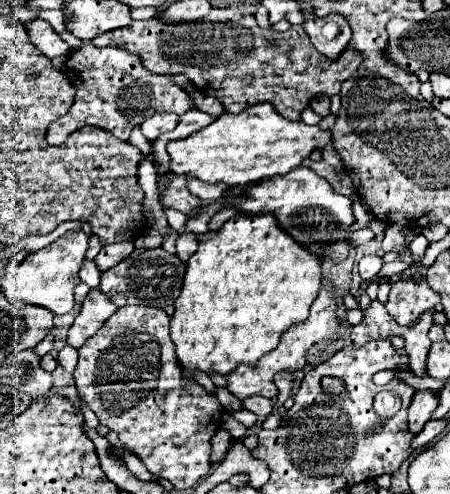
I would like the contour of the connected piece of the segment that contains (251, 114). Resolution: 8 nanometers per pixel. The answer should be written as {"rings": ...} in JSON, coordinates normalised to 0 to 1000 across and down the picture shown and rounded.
{"rings":[[[573,209],[569,217],[551,217],[538,229],[493,229],[476,249],[440,265],[436,273],[422,273],[418,281],[373,289],[373,310],[382,322],[382,346],[391,354],[427,350],[427,358],[462,370],[502,370],[511,379],[547,374],[560,366],[578,366],[587,358],[604,354],[631,354],[644,342],[671,334],[676,322],[689,318],[689,294],[698,289],[698,302],[720,302],[733,289],[733,265],[711,261],[707,253],[680,253],[676,245],[644,245],[627,237],[604,209]]]}

